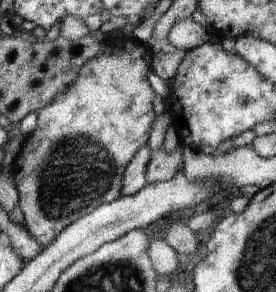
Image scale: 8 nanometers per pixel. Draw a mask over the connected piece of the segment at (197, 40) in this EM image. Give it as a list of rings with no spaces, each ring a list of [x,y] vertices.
[[[184,18],[172,26],[168,34],[168,42],[177,50],[192,51],[209,43],[210,34],[207,28],[194,22],[192,18]]]

